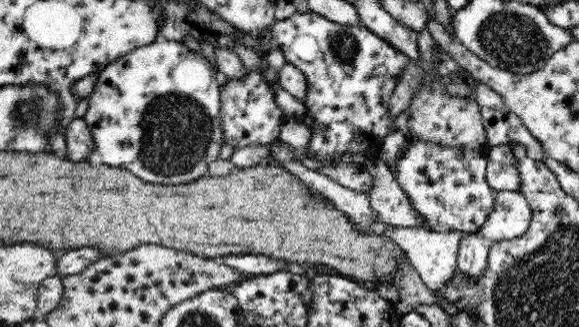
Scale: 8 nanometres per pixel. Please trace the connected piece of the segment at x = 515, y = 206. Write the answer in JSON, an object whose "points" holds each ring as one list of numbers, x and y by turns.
{"points":[[495,191,495,205,489,219,481,225,481,233,489,241,517,239,529,231,533,211,523,191]]}

